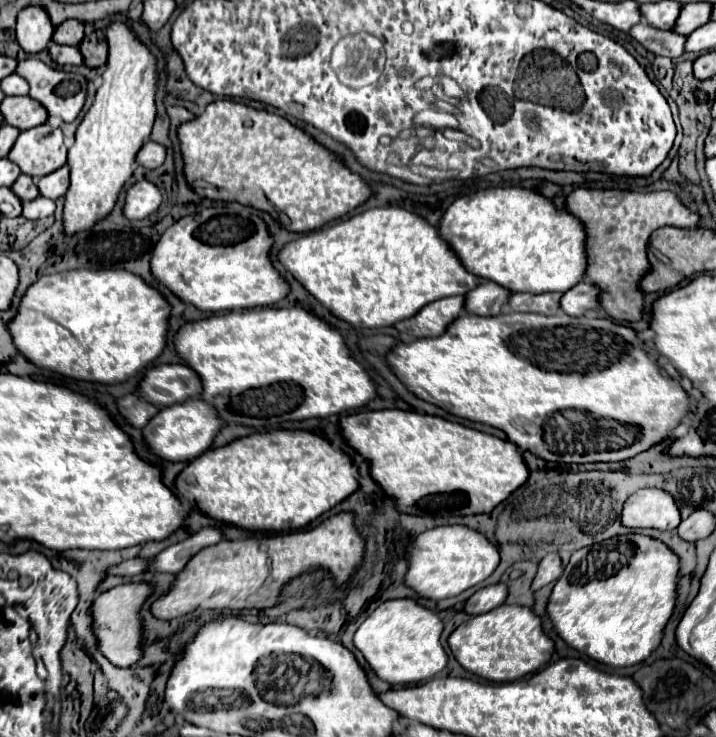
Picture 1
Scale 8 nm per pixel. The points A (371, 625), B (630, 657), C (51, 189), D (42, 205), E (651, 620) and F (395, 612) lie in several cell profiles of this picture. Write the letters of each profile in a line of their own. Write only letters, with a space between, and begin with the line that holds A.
A F
B E
C
D

